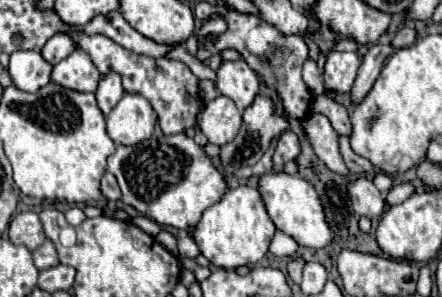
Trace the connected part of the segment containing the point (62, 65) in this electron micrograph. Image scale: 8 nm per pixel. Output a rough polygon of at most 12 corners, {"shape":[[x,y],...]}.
{"shape":[[74,50],[52,68],[56,84],[94,92],[98,68],[84,50]]}

